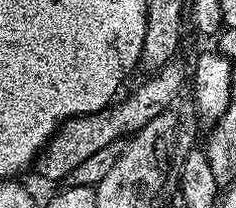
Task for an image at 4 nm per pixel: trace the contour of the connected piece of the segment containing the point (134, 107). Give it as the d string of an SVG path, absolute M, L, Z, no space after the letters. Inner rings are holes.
M178 59L166 62L161 69L147 76L150 78L139 87L138 93L132 94L131 97L123 96L117 103L100 110L99 113L71 117L69 121L63 121L50 136L45 149L38 154L32 166L33 172L38 172L50 181L65 182L70 173L76 171L76 167L80 167L84 159L96 155L96 151L104 151L104 147L108 147L112 142L122 141L129 135L139 133L144 126L152 123L152 119L156 119L156 115L167 112L179 100L178 92L188 77L187 66L185 69L180 62Z

